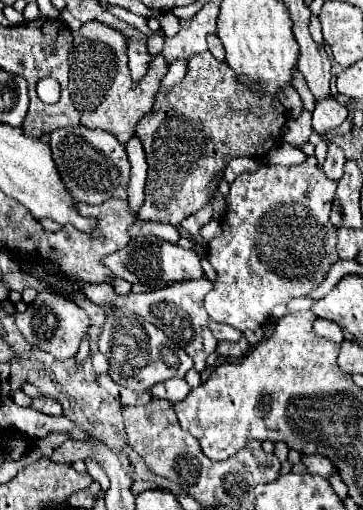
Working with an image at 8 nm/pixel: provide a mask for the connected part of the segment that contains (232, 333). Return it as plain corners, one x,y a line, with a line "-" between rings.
210,321
210,329
212,329
212,333
214,333
214,337
218,341
238,341
242,337
240,331
232,329
232,325
226,325
226,323
214,323
214,321

